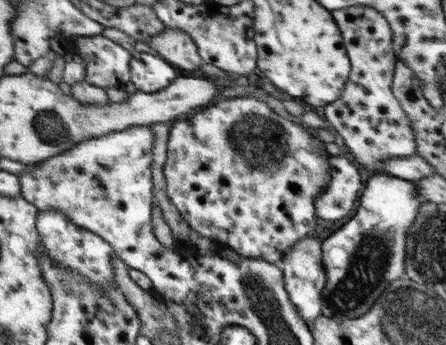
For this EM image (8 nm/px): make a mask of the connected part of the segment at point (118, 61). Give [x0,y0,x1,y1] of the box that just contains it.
[74,34,133,88]

